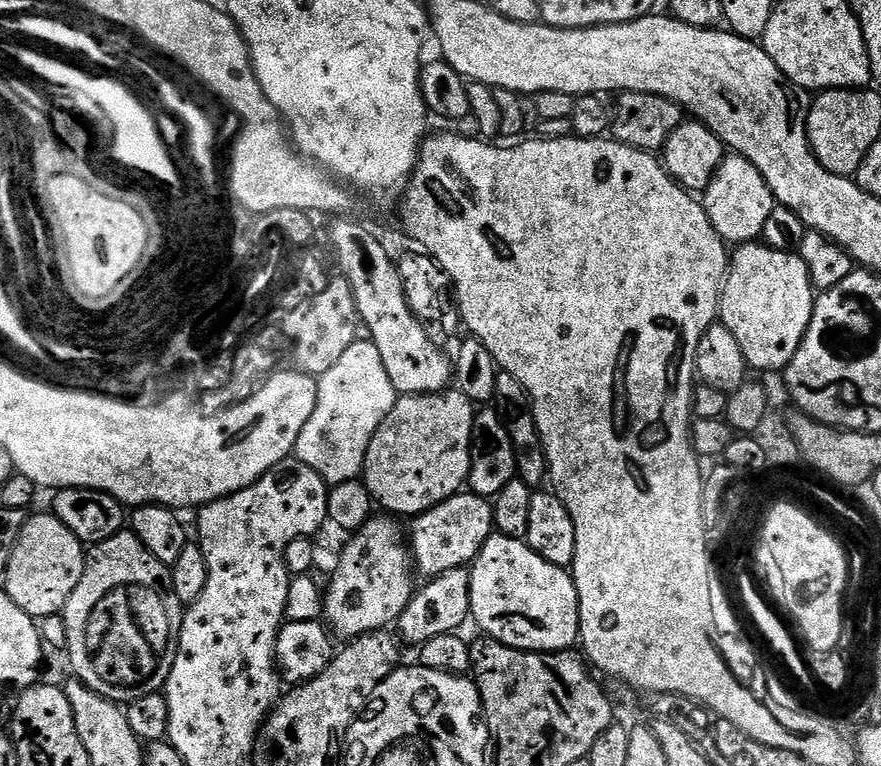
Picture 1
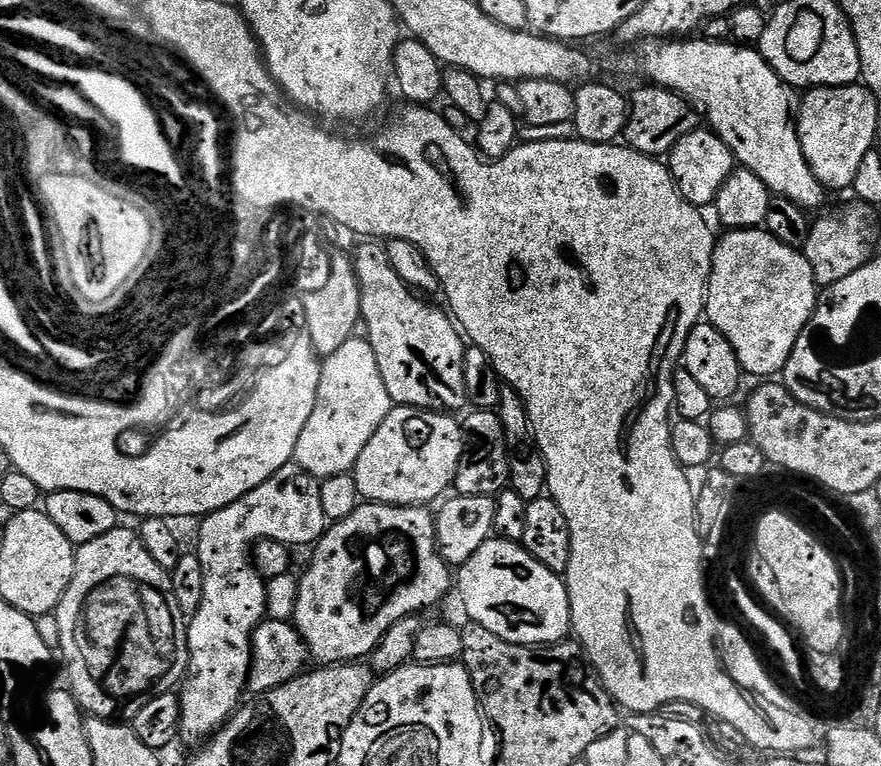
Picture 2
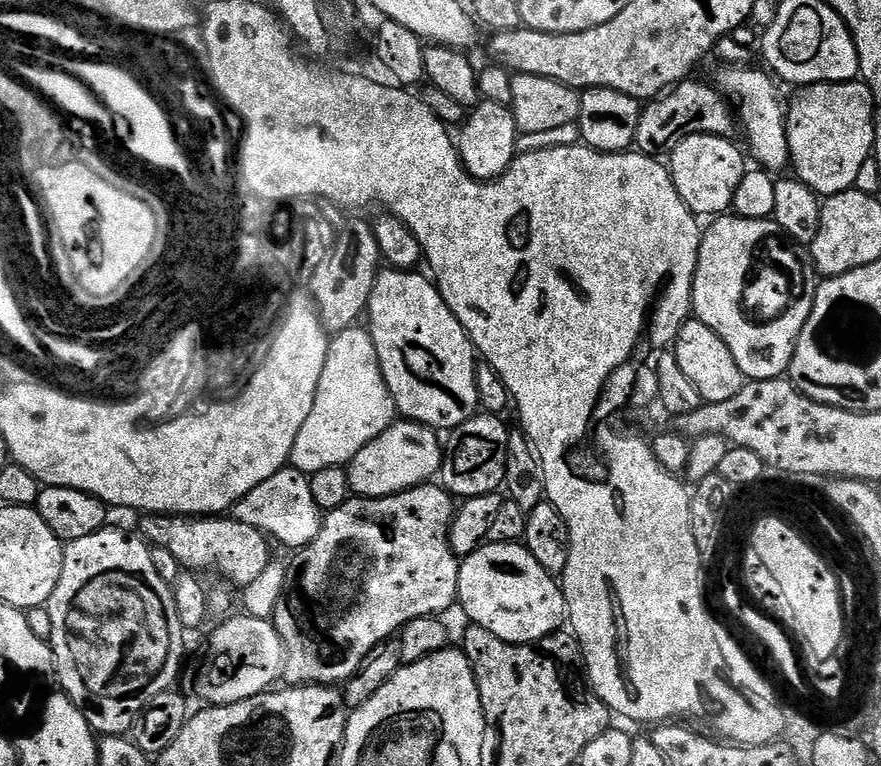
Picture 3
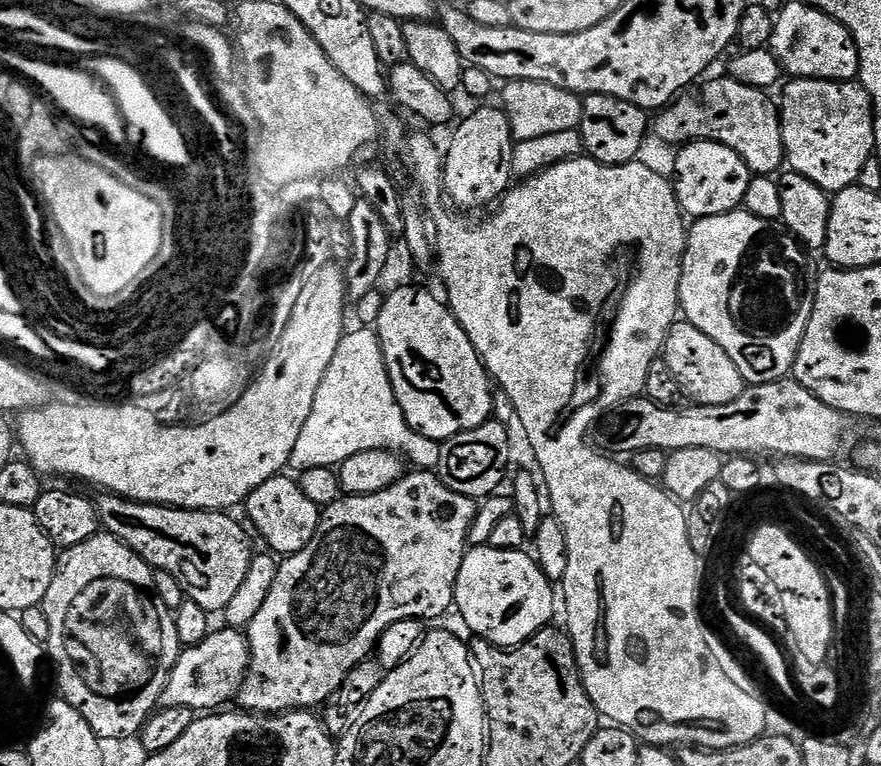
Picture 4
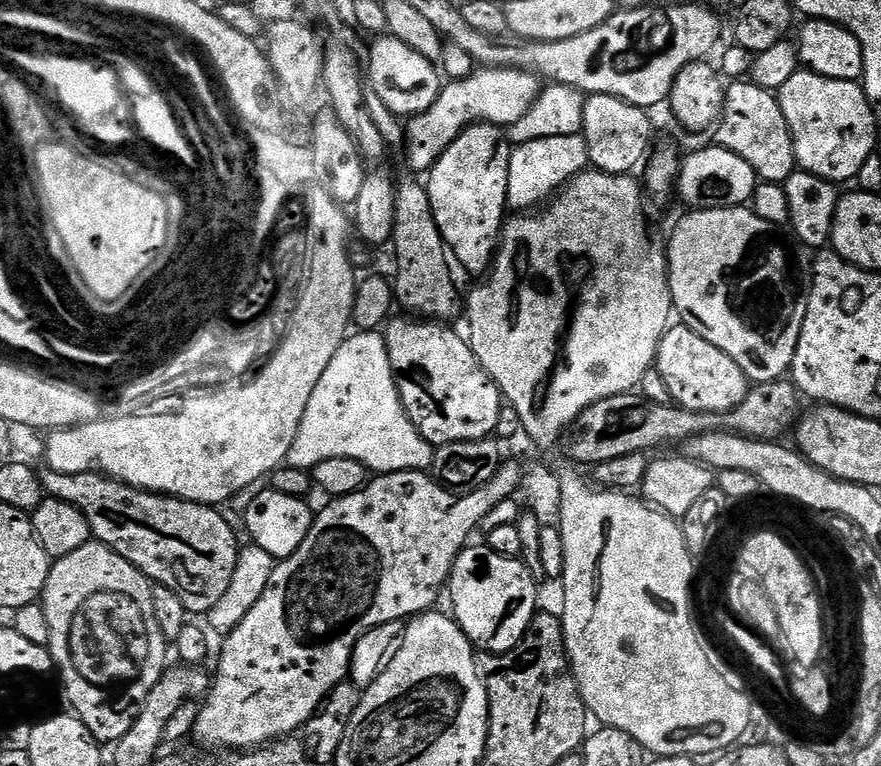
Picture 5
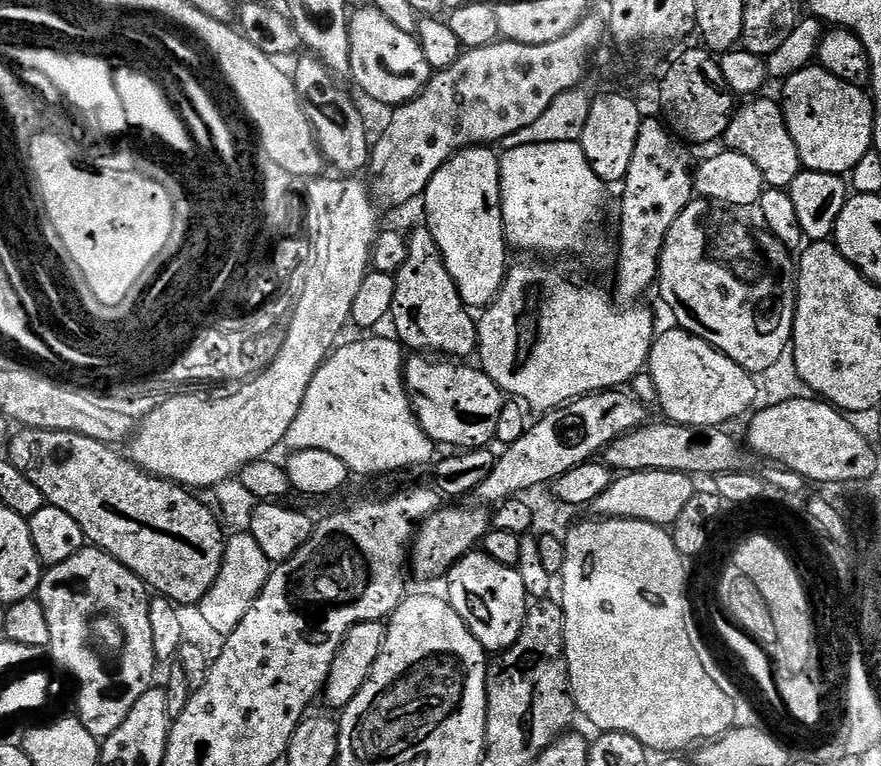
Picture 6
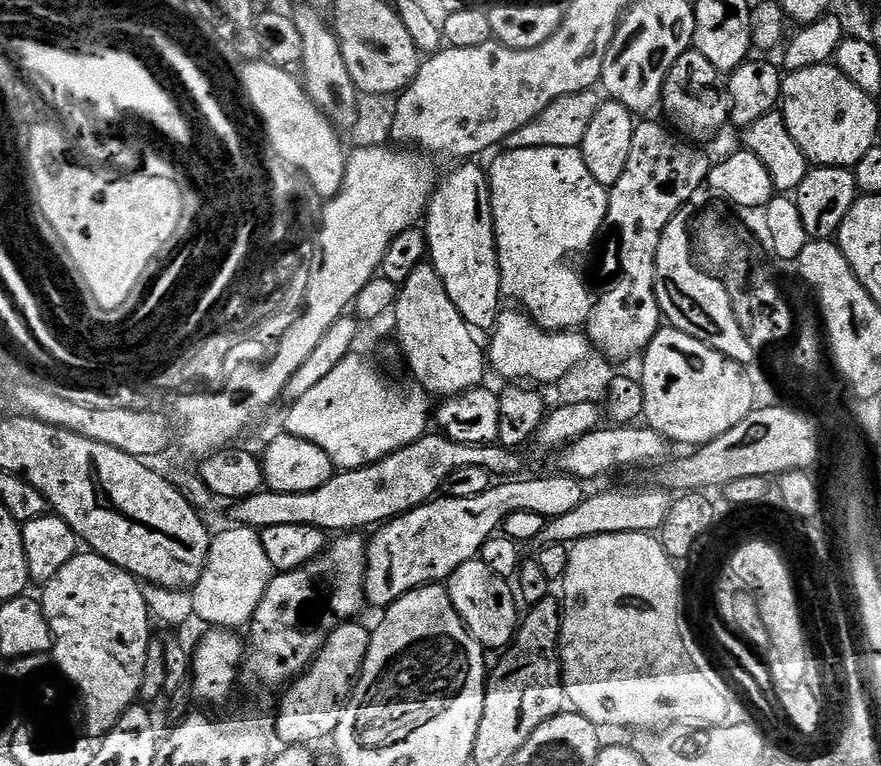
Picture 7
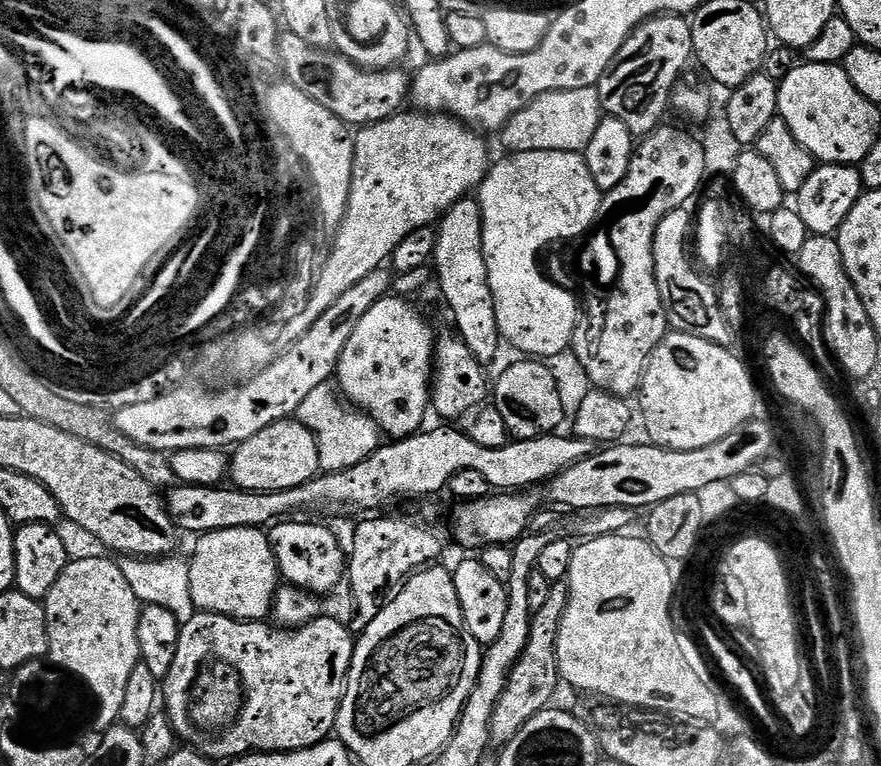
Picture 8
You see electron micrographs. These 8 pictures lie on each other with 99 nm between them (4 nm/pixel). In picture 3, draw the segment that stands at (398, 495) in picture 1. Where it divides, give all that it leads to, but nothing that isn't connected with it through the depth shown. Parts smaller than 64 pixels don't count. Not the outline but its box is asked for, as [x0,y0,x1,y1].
[347,419,444,500]

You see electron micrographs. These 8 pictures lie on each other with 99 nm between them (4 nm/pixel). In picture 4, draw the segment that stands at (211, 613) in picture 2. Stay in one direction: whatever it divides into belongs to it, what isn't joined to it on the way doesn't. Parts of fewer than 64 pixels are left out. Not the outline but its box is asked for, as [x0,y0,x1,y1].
[247,474,322,558]

